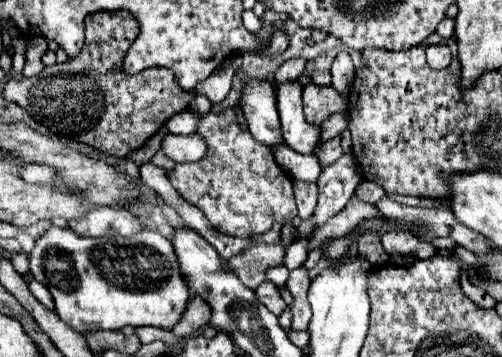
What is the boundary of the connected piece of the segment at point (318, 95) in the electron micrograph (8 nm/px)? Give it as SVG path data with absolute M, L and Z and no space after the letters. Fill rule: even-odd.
M308 84L302 92L304 102L304 116L310 124L322 126L330 116L334 114L346 114L346 94L330 88L330 86L318 86Z

